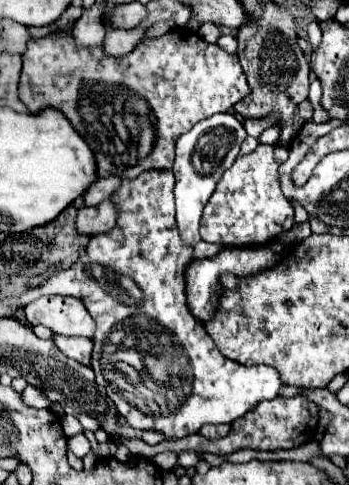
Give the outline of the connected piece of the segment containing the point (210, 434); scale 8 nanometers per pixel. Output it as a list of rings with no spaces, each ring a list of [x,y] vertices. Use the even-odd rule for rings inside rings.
[[[203,425],[199,433],[205,435],[207,439],[219,439],[219,437],[227,435],[227,431],[231,431],[229,425]]]

